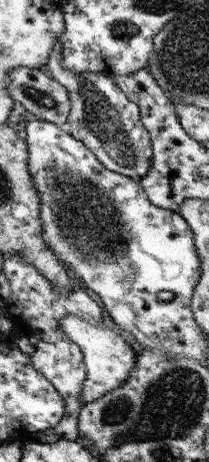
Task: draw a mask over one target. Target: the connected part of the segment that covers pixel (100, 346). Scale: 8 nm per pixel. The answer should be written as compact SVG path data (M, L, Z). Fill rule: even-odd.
M75 314L65 317L60 322L60 328L84 353L87 380L84 382L84 392L80 394L83 405L91 404L110 390L120 388L131 378L132 370L136 368L135 352L131 346L121 346L121 336L115 332L109 332L109 336L99 336L99 324L89 324L87 318Z

